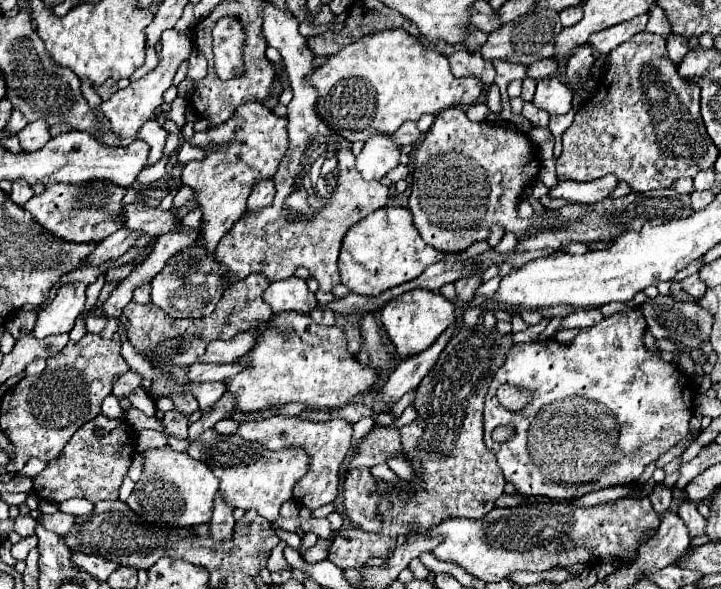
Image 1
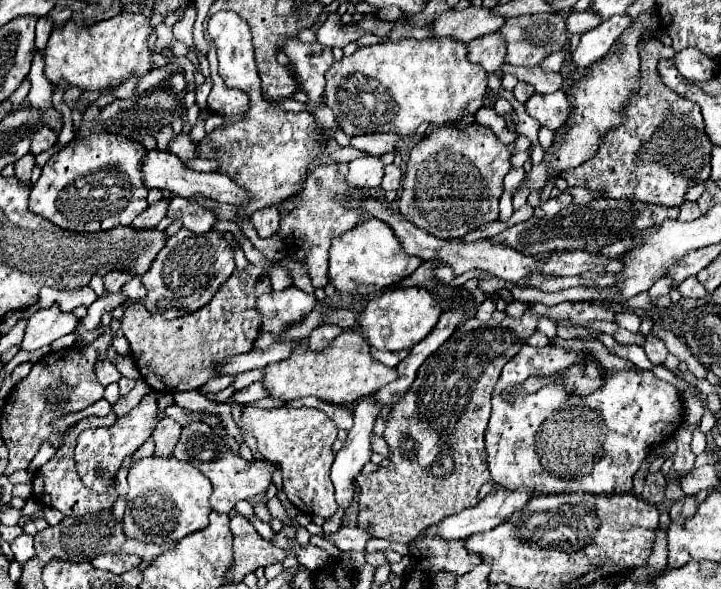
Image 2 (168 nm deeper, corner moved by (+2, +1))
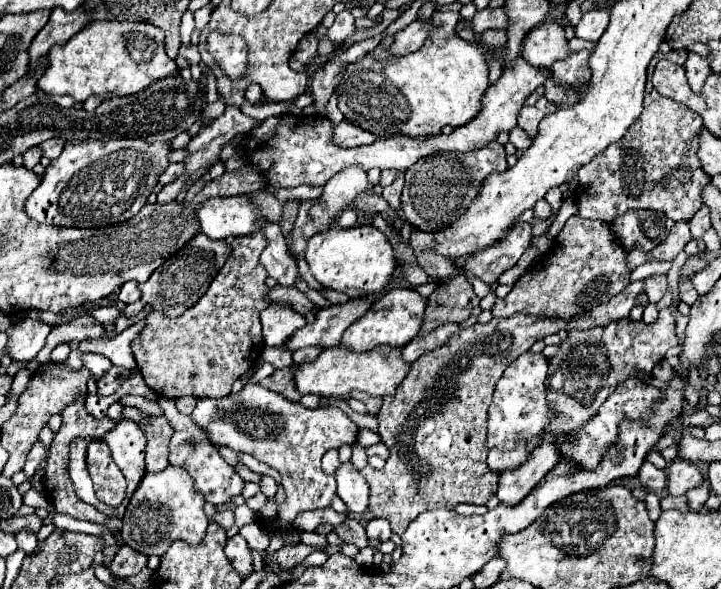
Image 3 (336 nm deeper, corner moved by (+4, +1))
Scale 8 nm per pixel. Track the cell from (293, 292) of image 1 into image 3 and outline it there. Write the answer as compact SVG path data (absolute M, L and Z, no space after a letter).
M270 303L262 313L262 337L266 345L284 347L286 341L306 325L306 319L300 313L294 313L288 305Z

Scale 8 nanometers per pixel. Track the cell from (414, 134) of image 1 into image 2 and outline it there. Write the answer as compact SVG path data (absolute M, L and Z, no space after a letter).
M378 133L378 135L360 135L360 137L352 137L352 147L372 153L372 155L384 155L388 151L394 151L396 143L398 143L398 135L396 133Z

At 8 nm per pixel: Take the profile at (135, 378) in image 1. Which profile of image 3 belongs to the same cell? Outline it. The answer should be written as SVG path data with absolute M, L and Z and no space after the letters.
M84 353L84 355L82 355L82 363L84 363L84 367L90 369L90 373L92 373L96 379L102 377L102 375L112 367L110 359L106 359L106 357L102 357L102 355L96 355L96 353Z

